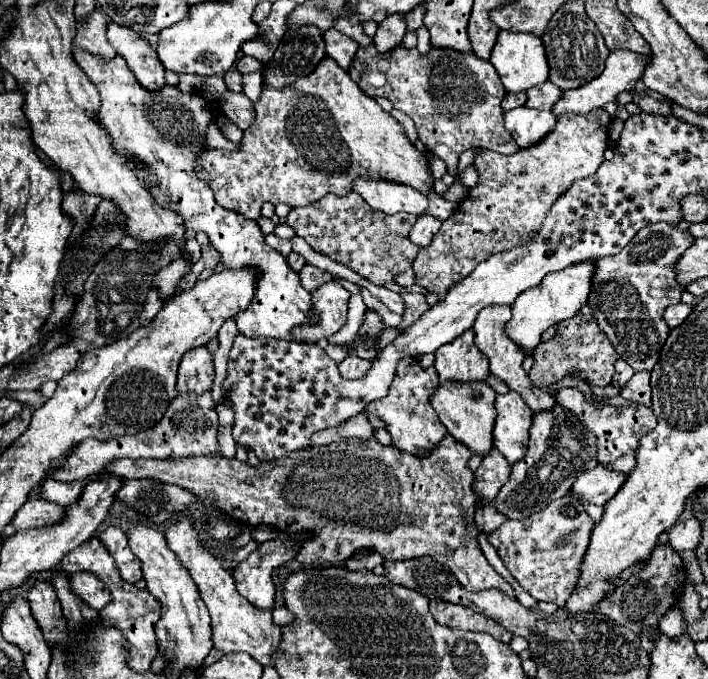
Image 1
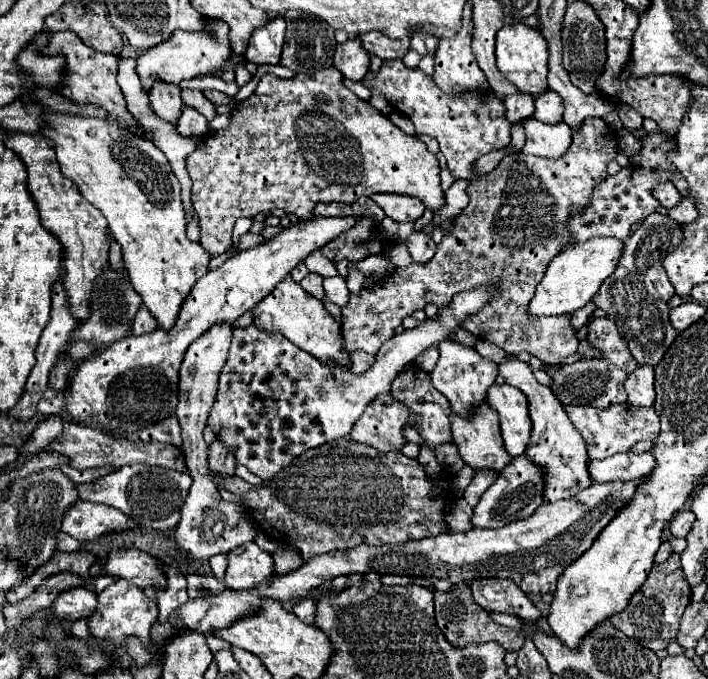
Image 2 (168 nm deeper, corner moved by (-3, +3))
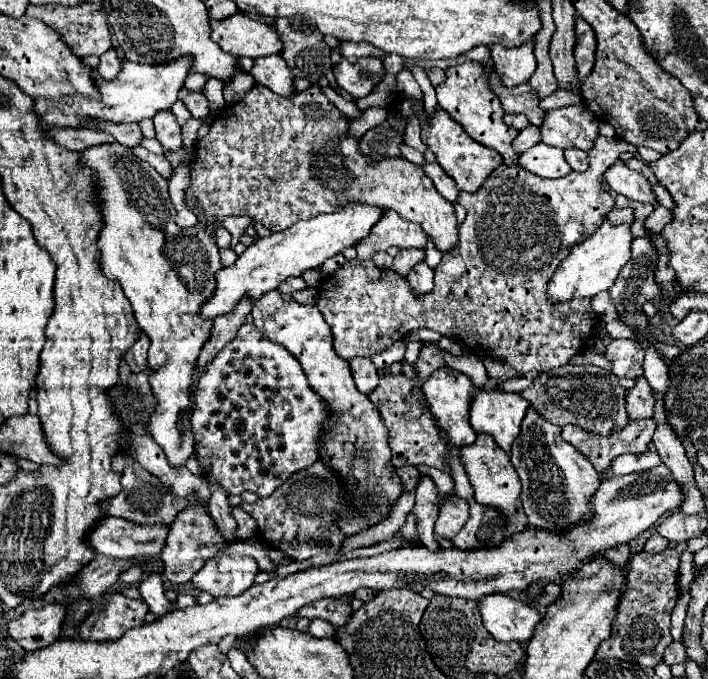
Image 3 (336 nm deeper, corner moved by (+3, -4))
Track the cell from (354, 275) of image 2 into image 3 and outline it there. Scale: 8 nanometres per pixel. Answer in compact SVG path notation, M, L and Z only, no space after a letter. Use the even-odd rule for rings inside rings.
M386 210L380 222L372 228L370 236L358 242L356 252L358 252L358 260L370 260L374 252L388 250L390 246L396 246L400 250L404 248L424 250L426 244L428 244L428 236L416 222L408 222L400 218L394 210Z

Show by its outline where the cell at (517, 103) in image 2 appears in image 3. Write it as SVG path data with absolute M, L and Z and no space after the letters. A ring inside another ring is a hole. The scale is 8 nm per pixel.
M506 114L504 122L516 130L524 130L528 126L528 118L524 118L524 114Z

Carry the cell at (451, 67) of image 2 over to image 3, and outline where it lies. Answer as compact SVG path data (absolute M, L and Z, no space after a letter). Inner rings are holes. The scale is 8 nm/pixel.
M466 62L462 66L452 66L446 70L446 82L436 86L438 104L442 110L450 114L458 124L464 126L464 130L486 148L498 150L498 154L504 158L504 164L518 166L518 152L512 148L514 138L518 136L518 130L504 124L504 108L496 94L492 94L492 86L488 86L488 76L484 72L484 66L480 62Z

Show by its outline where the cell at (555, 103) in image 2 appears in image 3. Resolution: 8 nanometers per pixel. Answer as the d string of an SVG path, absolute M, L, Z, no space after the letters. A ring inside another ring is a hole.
M584 104L566 106L546 112L542 130L542 142L556 148L580 148L588 152L598 134L598 118Z

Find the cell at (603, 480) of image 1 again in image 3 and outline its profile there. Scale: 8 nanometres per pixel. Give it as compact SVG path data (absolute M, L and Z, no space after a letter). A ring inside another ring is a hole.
M646 450L642 454L624 454L612 462L612 468L604 474L604 478L634 474L634 472L646 472L646 470L660 466L660 464L662 464L660 456L652 450Z

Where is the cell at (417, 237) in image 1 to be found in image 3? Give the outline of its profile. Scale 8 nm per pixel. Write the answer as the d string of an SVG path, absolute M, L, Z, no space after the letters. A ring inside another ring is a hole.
M418 262L408 276L408 284L416 296L424 296L434 288L434 270L426 262Z

